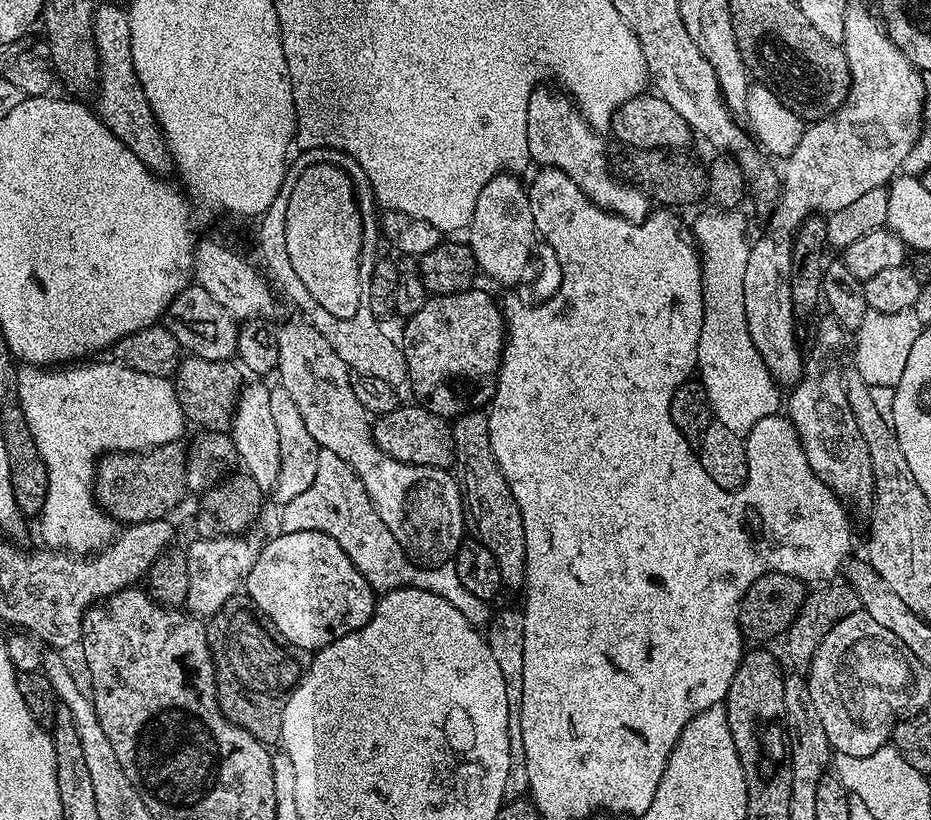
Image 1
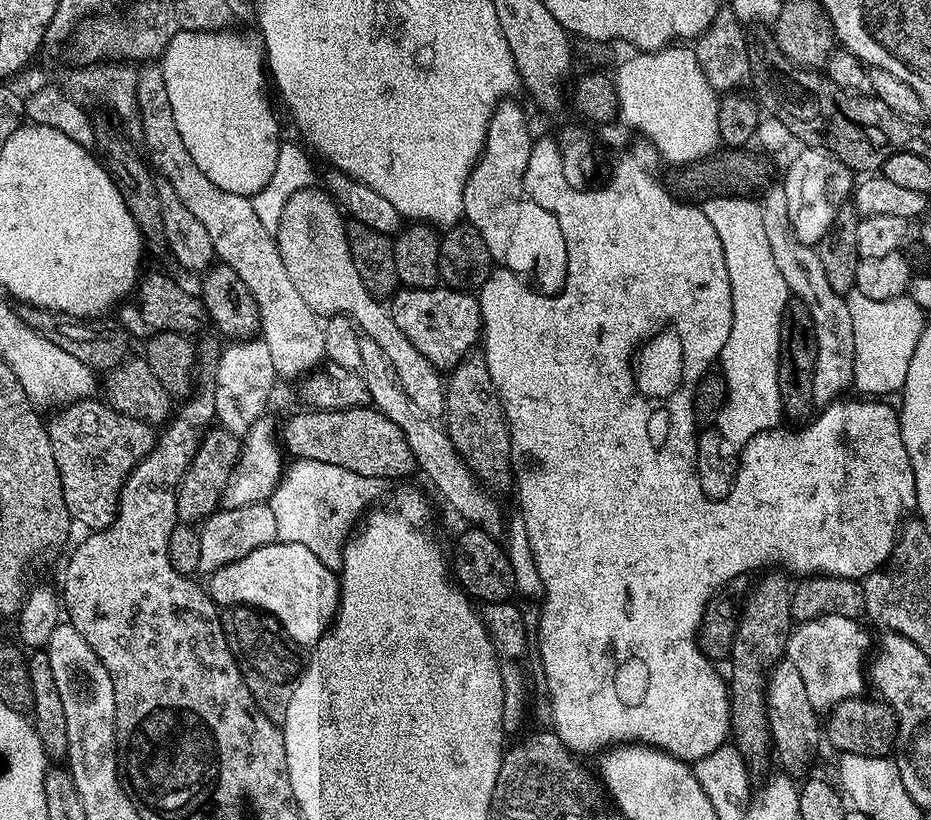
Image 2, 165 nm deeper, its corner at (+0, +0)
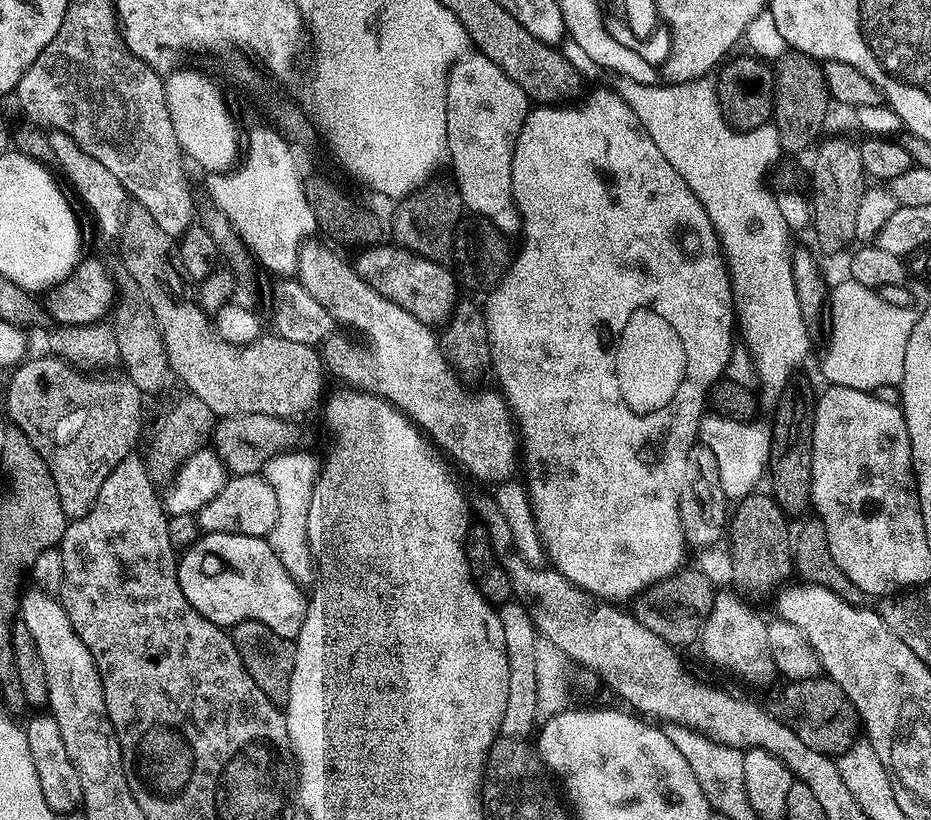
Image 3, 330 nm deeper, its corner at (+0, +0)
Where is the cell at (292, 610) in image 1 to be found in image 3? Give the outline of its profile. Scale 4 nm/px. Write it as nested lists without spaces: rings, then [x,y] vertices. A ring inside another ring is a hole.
[[[233,532],[201,535],[179,553],[176,573],[186,602],[219,628],[231,630],[243,620],[253,620],[270,626],[274,634],[282,634],[282,638],[291,641],[302,630],[309,597],[305,589],[286,574],[286,566],[278,562],[267,539]]]

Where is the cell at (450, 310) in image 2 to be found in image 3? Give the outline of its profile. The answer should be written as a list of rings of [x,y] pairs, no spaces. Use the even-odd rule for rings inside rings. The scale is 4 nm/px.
[[[395,242],[370,244],[357,252],[360,253],[354,259],[356,273],[360,275],[362,282],[366,282],[366,286],[378,290],[382,298],[402,306],[402,310],[414,314],[414,318],[429,326],[443,325],[452,315],[458,299],[458,280],[451,267],[444,268],[448,266],[441,261],[422,258]]]

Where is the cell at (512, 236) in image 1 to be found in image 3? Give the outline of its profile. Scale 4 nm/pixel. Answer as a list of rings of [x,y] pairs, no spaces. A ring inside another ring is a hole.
[[[475,50],[465,51],[463,55],[452,61],[448,69],[446,82],[446,149],[447,159],[452,159],[451,175],[456,181],[458,190],[462,194],[462,202],[469,213],[485,216],[487,220],[503,221],[503,216],[512,216],[514,205],[512,202],[512,163],[514,162],[514,146],[516,135],[522,130],[530,111],[530,101],[527,94],[490,58],[486,58]]]

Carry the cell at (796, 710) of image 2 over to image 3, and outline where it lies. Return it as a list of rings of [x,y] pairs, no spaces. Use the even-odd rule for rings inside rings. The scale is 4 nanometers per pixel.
[[[717,591],[712,597],[712,608],[700,627],[698,649],[712,664],[729,668],[740,676],[777,675],[772,655],[766,642],[768,624],[744,600],[739,600],[732,592]]]

